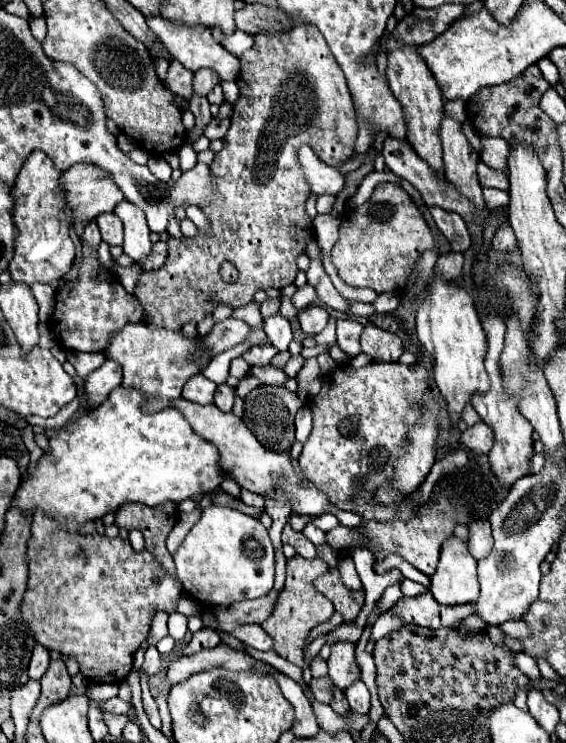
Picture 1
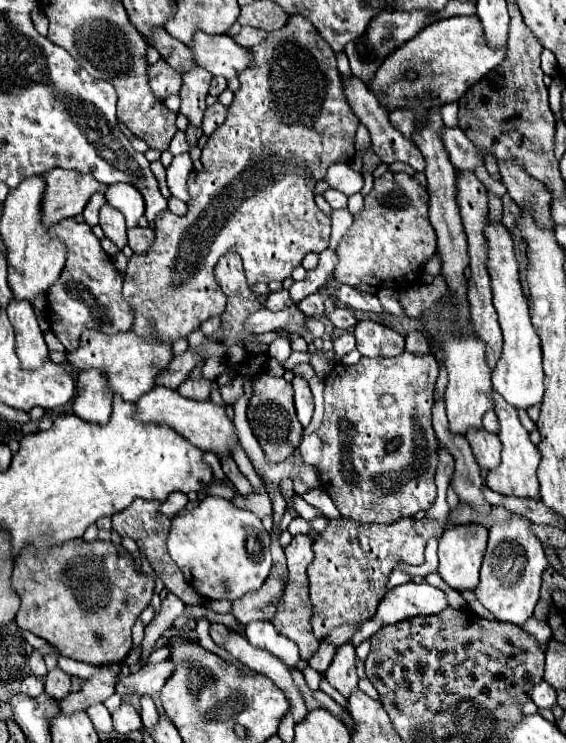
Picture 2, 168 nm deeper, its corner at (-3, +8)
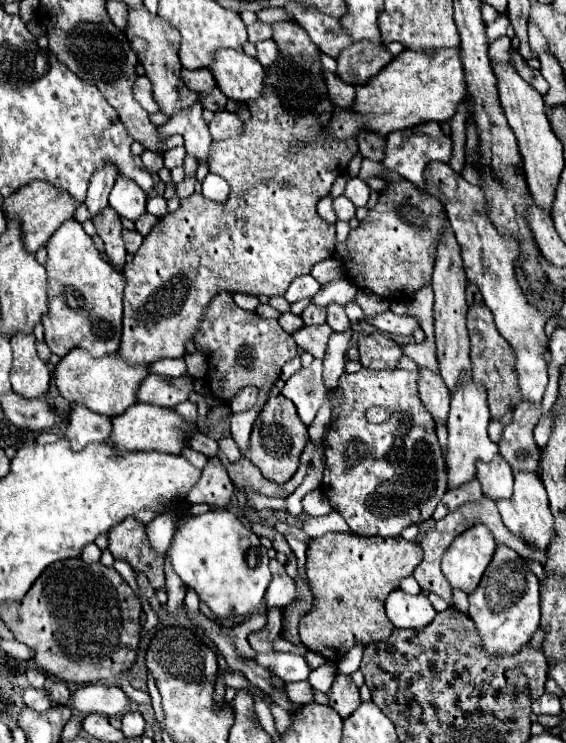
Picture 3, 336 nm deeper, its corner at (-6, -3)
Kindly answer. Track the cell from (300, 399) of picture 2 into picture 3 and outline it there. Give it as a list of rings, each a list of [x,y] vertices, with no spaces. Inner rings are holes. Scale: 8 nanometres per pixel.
[[[314,360],[308,368],[298,370],[292,378],[286,380],[282,394],[294,402],[298,408],[300,420],[310,426],[316,412],[326,400],[326,386],[323,381],[323,362]]]

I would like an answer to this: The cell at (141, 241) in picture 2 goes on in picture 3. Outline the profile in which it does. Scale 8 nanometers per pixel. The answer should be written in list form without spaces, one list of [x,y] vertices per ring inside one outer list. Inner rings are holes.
[[[124,228],[124,232],[122,232],[122,236],[124,236],[124,244],[126,244],[126,250],[130,252],[130,254],[134,254],[138,248],[140,248],[140,244],[142,244],[142,234],[138,234],[136,230],[126,230]]]

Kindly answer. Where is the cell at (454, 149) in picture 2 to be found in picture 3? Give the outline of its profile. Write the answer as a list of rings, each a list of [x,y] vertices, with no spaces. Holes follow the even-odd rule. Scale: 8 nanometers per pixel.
[[[426,122],[418,124],[414,128],[408,128],[404,132],[392,132],[386,136],[386,148],[384,148],[384,160],[382,160],[382,174],[380,178],[386,178],[390,172],[396,172],[404,179],[409,180],[417,187],[424,186],[423,171],[430,160],[448,162],[452,156],[452,140],[440,130],[438,122]]]

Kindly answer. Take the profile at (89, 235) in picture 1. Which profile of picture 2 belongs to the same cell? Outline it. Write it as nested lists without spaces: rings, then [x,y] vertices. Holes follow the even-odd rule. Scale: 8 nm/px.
[[[101,193],[93,195],[91,201],[87,203],[85,211],[83,211],[83,217],[85,217],[85,223],[87,223],[87,225],[93,227],[93,225],[99,223],[99,209],[101,209],[101,205],[105,205],[105,197],[103,197]]]

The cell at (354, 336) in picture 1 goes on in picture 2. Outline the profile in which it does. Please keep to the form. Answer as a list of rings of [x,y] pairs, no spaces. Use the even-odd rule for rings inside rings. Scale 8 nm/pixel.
[[[337,307],[331,315],[329,315],[331,323],[337,327],[337,329],[343,329],[343,331],[351,331],[355,325],[357,325],[357,319],[353,317],[353,313],[347,309],[347,307]]]

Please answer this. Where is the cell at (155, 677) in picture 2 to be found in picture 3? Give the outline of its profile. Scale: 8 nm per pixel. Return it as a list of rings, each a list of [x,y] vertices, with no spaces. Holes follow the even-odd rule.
[[[84,684],[74,692],[72,706],[82,714],[98,712],[104,716],[116,716],[126,712],[128,696],[118,686]]]

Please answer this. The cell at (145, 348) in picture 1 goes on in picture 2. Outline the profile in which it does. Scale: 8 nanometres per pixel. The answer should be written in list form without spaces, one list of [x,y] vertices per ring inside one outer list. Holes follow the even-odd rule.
[[[131,329],[115,335],[85,331],[81,335],[79,349],[67,353],[67,361],[71,361],[71,365],[79,371],[93,367],[103,369],[109,379],[109,389],[121,395],[125,401],[137,403],[139,397],[143,397],[145,393],[149,393],[149,389],[155,387],[155,377],[169,367],[169,361],[173,361],[173,347],[165,341],[145,341],[143,337],[137,337]]]

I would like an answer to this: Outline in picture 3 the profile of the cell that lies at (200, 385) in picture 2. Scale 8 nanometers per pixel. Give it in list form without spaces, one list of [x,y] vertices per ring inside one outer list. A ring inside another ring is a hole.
[[[182,402],[182,404],[178,404],[176,408],[174,408],[180,416],[184,416],[184,420],[188,420],[188,422],[196,422],[196,416],[198,416],[198,408],[196,408],[196,404],[192,404],[192,402]]]

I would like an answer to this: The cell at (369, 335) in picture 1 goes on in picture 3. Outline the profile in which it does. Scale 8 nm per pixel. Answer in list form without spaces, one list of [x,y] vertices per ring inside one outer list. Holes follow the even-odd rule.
[[[380,332],[370,334],[370,336],[362,336],[358,340],[358,350],[360,350],[362,366],[372,368],[372,370],[394,368],[396,362],[402,358],[400,346]]]

